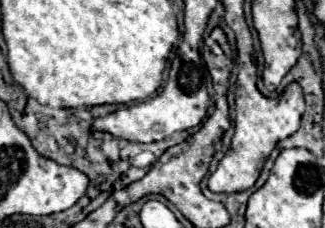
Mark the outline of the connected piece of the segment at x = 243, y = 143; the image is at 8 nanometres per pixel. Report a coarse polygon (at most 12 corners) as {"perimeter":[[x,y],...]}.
{"perimeter":[[237,88],[233,150],[209,176],[213,192],[259,178],[279,140],[299,130],[303,92],[267,98]]}

